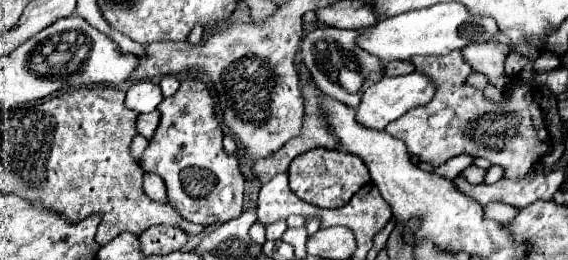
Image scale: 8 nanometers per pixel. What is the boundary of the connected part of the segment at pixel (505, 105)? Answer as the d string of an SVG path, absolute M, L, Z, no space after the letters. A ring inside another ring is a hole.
M453 50L439 58L411 58L415 68L437 84L435 98L427 106L419 106L387 124L387 132L407 144L409 154L419 156L423 162L443 164L457 154L483 156L493 166L503 168L505 180L517 180L529 174L529 170L551 150L543 112L533 96L531 86L513 80L503 92L501 102L489 100L481 90L467 86L465 80L471 74L471 66L463 62L461 52Z

